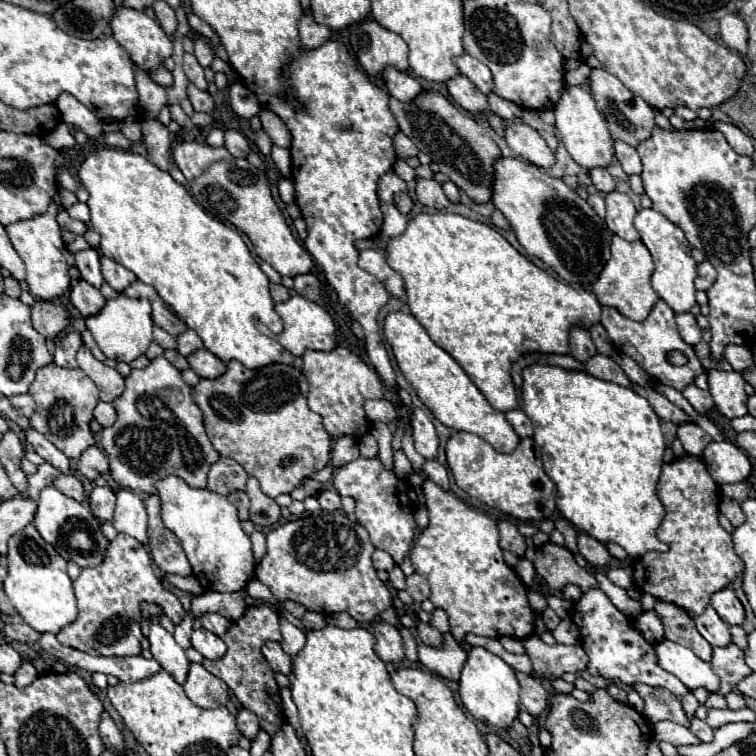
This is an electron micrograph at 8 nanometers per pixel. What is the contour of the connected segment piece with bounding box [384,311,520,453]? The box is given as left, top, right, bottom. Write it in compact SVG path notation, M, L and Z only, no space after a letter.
M390 313L384 323L384 335L392 347L396 363L412 385L420 401L432 411L432 415L446 427L456 431L476 433L484 441L488 441L498 453L512 453L520 443L520 437L506 421L504 413L490 407L486 397L478 391L478 387L470 381L464 369L444 351L440 349L424 331L424 327L410 313Z

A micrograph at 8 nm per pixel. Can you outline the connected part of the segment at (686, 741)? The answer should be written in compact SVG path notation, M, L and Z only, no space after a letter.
M658 721L658 723L652 725L652 731L654 731L654 739L656 739L656 741L668 741L668 743L672 743L674 747L700 743L698 737L696 737L688 727L676 725L676 723L672 723L672 721Z

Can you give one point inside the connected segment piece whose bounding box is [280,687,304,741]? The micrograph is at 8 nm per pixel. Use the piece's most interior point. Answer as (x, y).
(288, 707)

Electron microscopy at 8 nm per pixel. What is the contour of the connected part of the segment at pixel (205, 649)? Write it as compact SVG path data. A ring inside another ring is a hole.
M198 629L198 631L192 633L192 645L206 659L220 659L226 653L224 641L218 635L214 635L214 633L206 631L206 629Z

